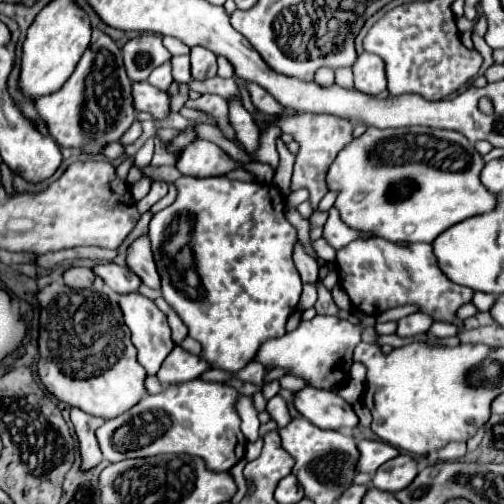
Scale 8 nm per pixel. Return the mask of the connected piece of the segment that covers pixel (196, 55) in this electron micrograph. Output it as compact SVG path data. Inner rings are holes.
M205 47L191 49L191 75L193 79L207 79L217 75L217 57Z

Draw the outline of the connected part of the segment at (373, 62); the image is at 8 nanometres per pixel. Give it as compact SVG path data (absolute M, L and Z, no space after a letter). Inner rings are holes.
M361 53L353 65L353 73L355 73L355 89L367 95L379 95L381 91L387 89L385 63L379 55Z

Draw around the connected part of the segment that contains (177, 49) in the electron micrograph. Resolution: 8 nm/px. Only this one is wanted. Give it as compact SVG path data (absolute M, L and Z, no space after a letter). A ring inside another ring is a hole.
M163 39L163 45L169 49L171 55L189 55L189 47L183 45L179 39Z

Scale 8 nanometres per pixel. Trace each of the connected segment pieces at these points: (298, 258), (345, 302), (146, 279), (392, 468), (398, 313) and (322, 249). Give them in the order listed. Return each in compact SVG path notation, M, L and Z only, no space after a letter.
M301 243L295 245L293 263L295 263L295 269L299 271L303 283L317 283L317 279L319 279L319 277L317 277L317 275L319 275L317 261L315 261L315 257L309 257L309 255L303 251Z
M335 287L335 289L331 289L331 293L333 293L333 299L335 299L335 303L343 309L343 311L351 311L353 307L351 307L351 301L347 299L347 293L343 291L343 287Z
M147 237L137 239L127 253L127 265L129 269L139 275L139 279L151 287L151 289L161 289L161 279L157 273L157 265L153 261L153 253L151 253L151 243Z
M397 455L377 469L373 477L373 485L377 489L397 493L405 489L415 479L417 473L419 473L417 463L409 455Z
M416 305L396 307L381 313L381 315L379 315L379 323L398 321L399 319L418 311L419 308Z
M325 239L313 241L311 245L313 245L313 251L315 251L315 255L317 255L319 259L323 259L323 261L335 261L335 253L337 253L337 251L335 251Z

